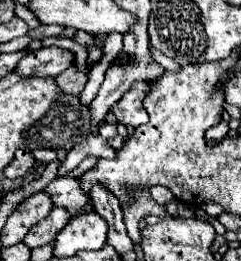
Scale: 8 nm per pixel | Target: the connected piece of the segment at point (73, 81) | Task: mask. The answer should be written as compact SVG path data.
M73 63L67 71L63 71L61 75L55 77L55 83L57 83L57 87L59 87L61 91L65 91L67 95L75 95L75 97L77 97L79 91L83 91L87 79L89 79L89 73L83 73L83 71Z

